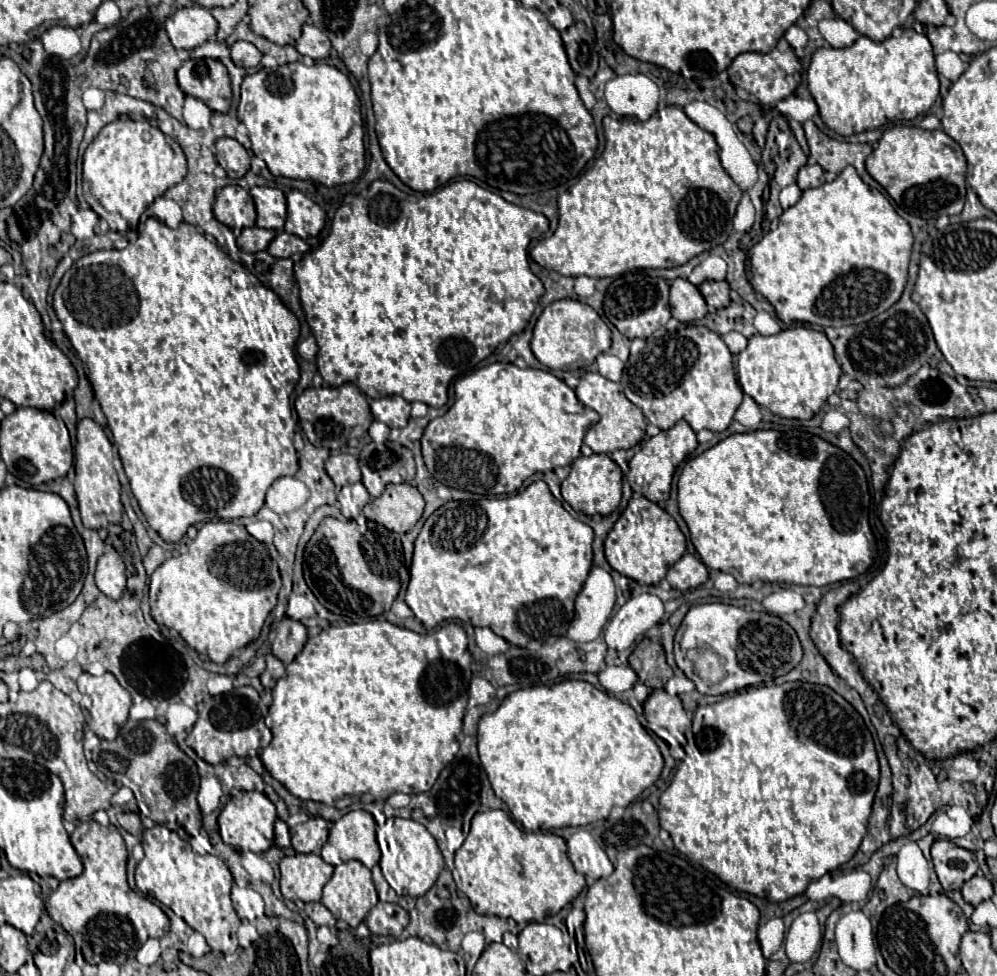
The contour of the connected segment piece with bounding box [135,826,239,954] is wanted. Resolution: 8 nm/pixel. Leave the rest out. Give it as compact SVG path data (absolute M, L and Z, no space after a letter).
M153 826L149 830L143 830L143 850L145 850L145 858L137 864L137 870L135 870L135 882L137 882L137 888L149 896L153 894L155 900L159 900L161 904L169 906L177 916L181 916L193 930L201 932L207 940L207 944L221 952L221 954L233 954L237 950L237 926L239 926L239 916L235 914L235 908L231 904L231 884L233 884L233 878L231 878L231 872L229 868L225 866L225 862L217 856L211 856L211 854L195 854L189 846L189 842L181 840L177 836L177 832L171 832L167 826Z

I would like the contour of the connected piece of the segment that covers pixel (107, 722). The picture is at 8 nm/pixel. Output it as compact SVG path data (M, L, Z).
M105 672L99 678L81 674L79 692L87 694L93 702L89 708L89 728L101 740L115 740L121 726L127 722L131 694L117 682L111 672Z

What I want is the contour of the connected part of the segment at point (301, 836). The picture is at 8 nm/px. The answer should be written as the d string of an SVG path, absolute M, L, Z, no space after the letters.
M311 816L311 820L291 828L291 844L297 852L319 852L327 842L329 826L321 816Z

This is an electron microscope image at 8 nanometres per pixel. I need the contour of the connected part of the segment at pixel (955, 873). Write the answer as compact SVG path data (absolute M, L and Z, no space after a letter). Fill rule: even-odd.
M935 840L931 846L931 858L937 872L937 878L945 890L961 888L961 884L975 876L977 860L971 850L959 848L949 840Z

